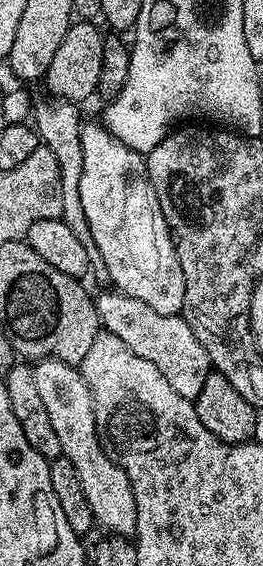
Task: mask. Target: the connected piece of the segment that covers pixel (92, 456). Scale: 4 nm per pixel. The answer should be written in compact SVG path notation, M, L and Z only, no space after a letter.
M53 359L38 361L34 369L37 391L41 394L45 411L49 413L49 423L61 442L62 456L73 462L73 470L77 470L77 478L81 478L81 490L85 490L96 525L116 536L134 537L137 502L133 498L133 486L125 470L121 470L121 466L117 466L101 446L93 398L82 371L76 365Z

